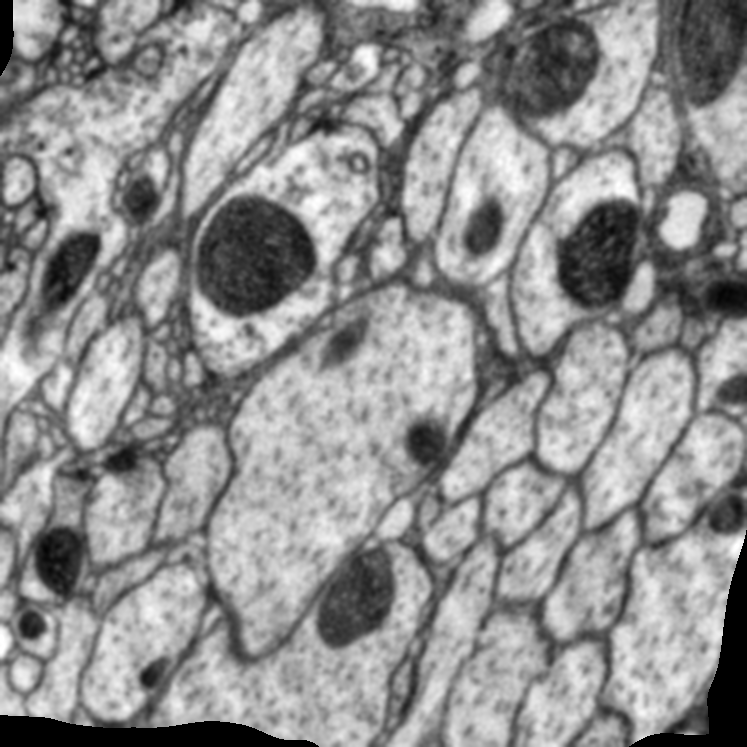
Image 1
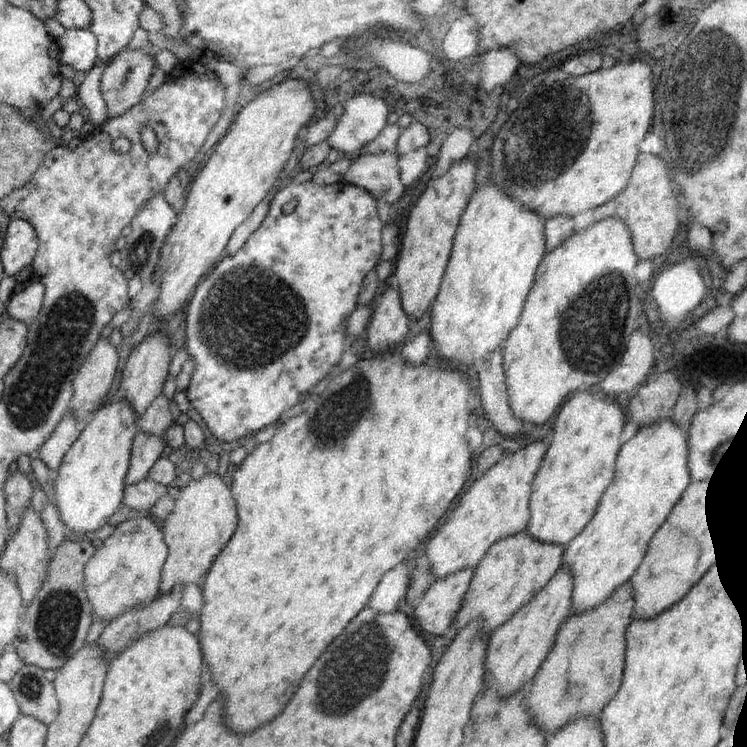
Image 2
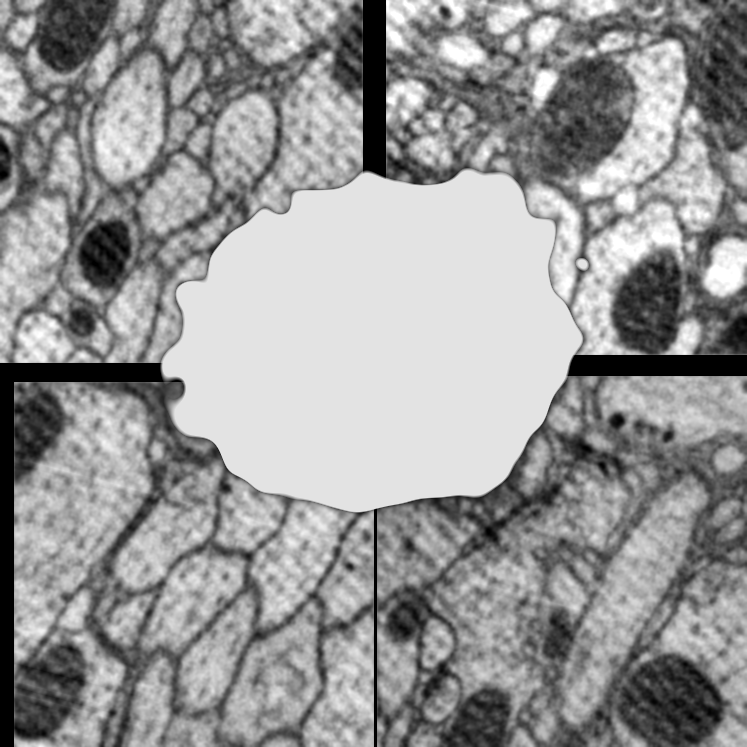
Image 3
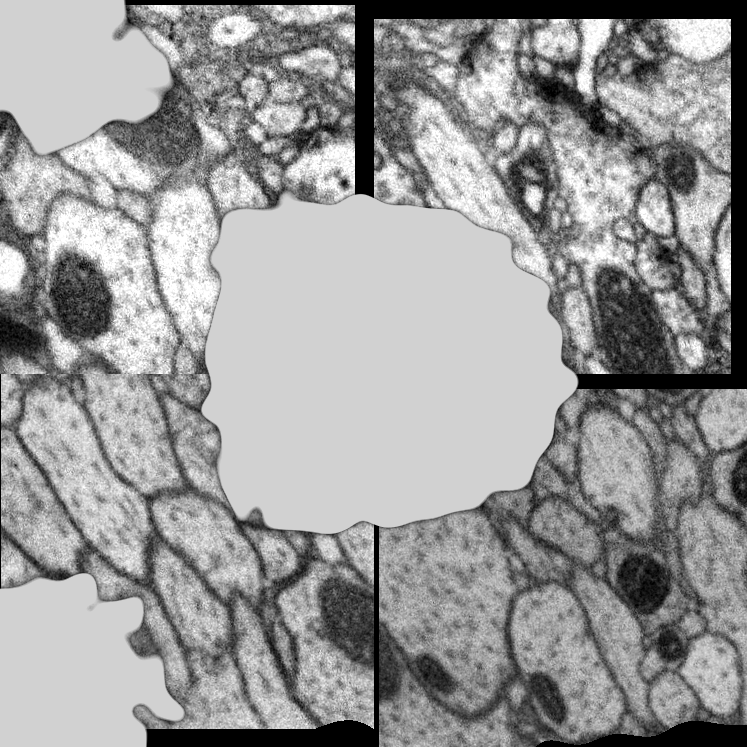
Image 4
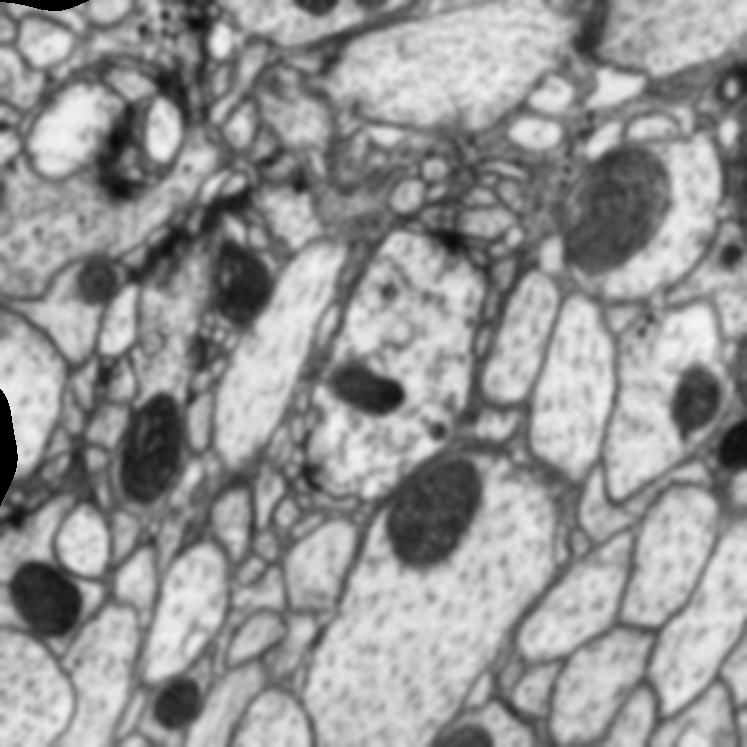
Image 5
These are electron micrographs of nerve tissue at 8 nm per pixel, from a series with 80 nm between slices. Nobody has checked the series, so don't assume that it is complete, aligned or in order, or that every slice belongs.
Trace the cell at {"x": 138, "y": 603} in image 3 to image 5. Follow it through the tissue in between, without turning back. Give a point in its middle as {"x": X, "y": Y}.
{"x": 530, "y": 694}

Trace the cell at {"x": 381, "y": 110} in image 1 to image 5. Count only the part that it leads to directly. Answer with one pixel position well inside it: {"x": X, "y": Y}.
{"x": 489, "y": 224}

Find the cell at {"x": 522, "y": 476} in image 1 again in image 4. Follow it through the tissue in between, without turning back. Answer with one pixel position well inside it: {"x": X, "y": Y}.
{"x": 201, "y": 530}

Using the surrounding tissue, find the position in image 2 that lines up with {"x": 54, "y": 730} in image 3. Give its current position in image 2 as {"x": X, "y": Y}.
{"x": 350, "y": 717}

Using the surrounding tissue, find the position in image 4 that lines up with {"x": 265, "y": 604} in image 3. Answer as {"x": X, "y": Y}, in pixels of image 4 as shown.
{"x": 127, "y": 538}

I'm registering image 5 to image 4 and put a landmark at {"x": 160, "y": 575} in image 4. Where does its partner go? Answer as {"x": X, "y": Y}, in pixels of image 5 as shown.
{"x": 657, "y": 696}

